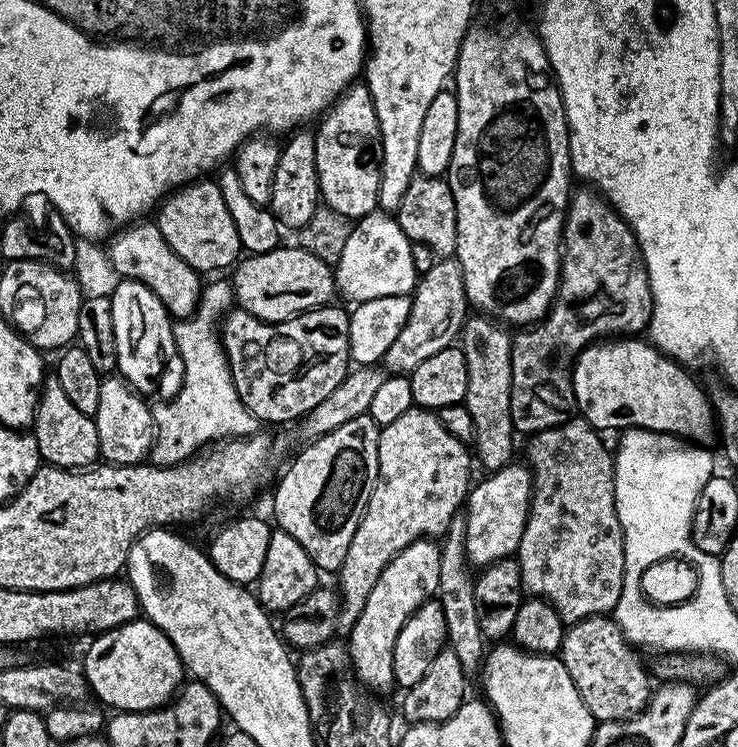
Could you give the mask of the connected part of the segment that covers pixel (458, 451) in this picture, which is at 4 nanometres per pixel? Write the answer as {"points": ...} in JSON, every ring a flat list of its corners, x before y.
{"points":[[413,406,410,410,406,410,406,414,402,414,402,418,396,419,394,422,383,425,380,429,380,437,378,438,378,474,374,490,370,494,370,502,366,506,366,510,362,514,362,522,358,522,358,530,354,530,354,538,350,538,350,550,346,550,346,558,342,562,338,573,338,595,340,597,340,617,336,623,337,629,341,633,347,634,351,632,354,622,358,622,358,614,362,614,362,606,366,606,366,598,370,598,370,590,374,590,375,584,378,583,378,577,382,575,382,570,386,570,386,566,390,566,390,562,402,550,406,550,406,546,410,546,410,542,422,540,425,538,443,537,451,520,461,511,462,505,465,503,466,497,470,491,470,479,468,480,468,460,470,464,470,452,466,449,465,441,459,440,454,434,450,434,450,430,446,430,446,426,440,420,439,415,435,411,426,408,417,408]]}

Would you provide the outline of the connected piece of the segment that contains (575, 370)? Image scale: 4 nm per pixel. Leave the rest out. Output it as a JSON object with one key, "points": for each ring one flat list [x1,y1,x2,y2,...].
{"points":[[609,338,603,342,589,344,588,347,580,351,579,356,575,357,574,363,570,368,572,377,571,399,576,399,576,404,580,407,579,415,587,420,593,428,597,430,605,430,604,428,620,428,619,430,627,430,629,428,645,428,651,432,664,432,667,436,679,436,688,442,695,442,700,446,711,445,714,440,714,409,707,391,700,389,700,384,691,376,689,369,685,365,675,361,671,356,664,355,655,344,644,338]]}

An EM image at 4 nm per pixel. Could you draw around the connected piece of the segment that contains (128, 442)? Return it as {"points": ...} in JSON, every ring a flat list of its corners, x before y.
{"points":[[113,374,110,376,103,377,101,379,100,385,102,386,101,392,98,393,98,410,95,414,95,422,98,426,98,446,100,447,100,460,110,463,110,464,143,464,145,461,151,457,152,454,152,447,154,446,154,442,156,441,156,418,153,412,153,409,150,407,148,408,148,404,143,395,137,392,135,388,130,387,127,382,125,382,123,376,119,374]]}

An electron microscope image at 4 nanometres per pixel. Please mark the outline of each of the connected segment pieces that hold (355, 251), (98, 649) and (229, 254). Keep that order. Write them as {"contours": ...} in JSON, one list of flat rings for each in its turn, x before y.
{"contours":[[[383,210,371,212,355,221,350,238,346,240,346,247,336,259,334,275,337,293,351,302,408,296,415,292,418,283,416,256,412,251,414,245,406,238,406,234,402,234,402,226,398,226,395,215]],[[137,618,120,628,111,628,109,632,101,632,88,648,84,656,82,671,87,680,91,695,101,700,101,705,109,704,112,710,121,712,151,712,154,708,162,708,175,697,186,669,175,646,166,638,164,631,154,626,147,618]],[[201,178,165,196,154,222,162,230,162,238,166,238,170,250,201,274,216,272,219,268,231,269,241,259,238,230,234,230,234,218,226,210,222,190,215,179]]]}

